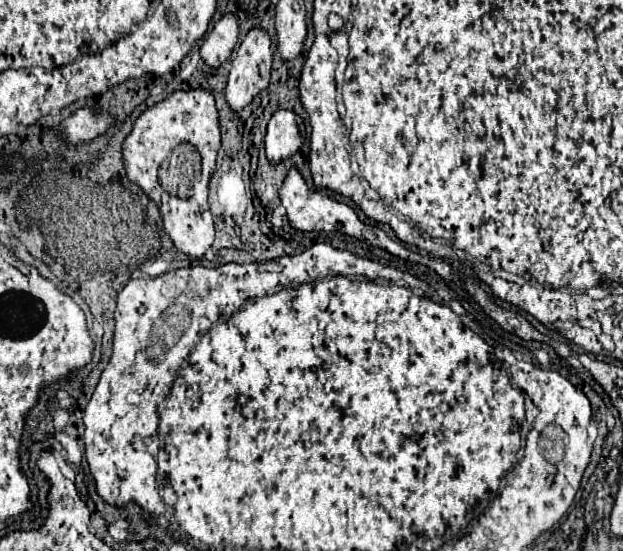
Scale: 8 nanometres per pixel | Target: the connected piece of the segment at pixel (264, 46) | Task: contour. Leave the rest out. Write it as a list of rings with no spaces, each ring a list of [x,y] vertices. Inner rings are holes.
[[[252,29],[240,43],[232,69],[228,75],[228,85],[224,89],[226,103],[232,111],[240,111],[252,103],[252,99],[268,87],[270,81],[270,37],[264,29]]]

